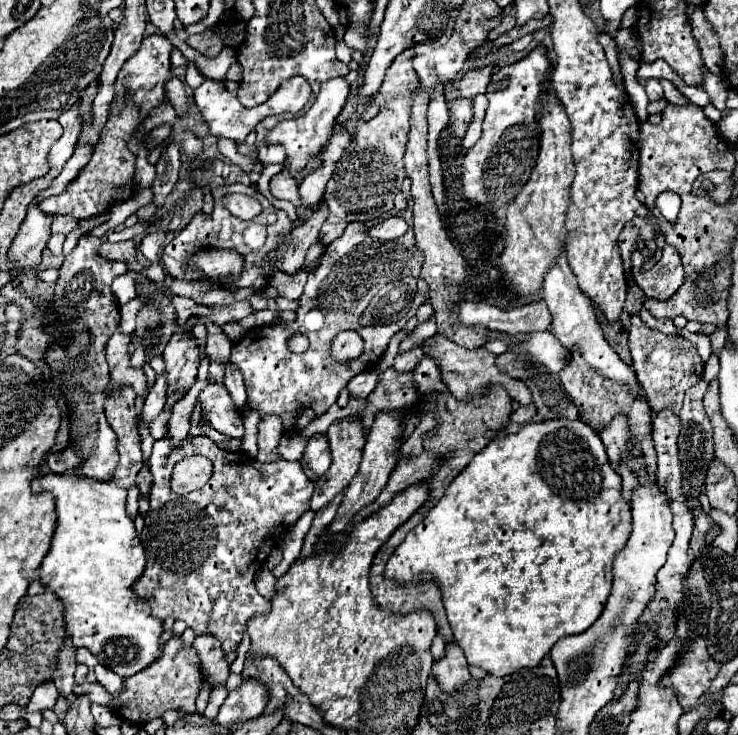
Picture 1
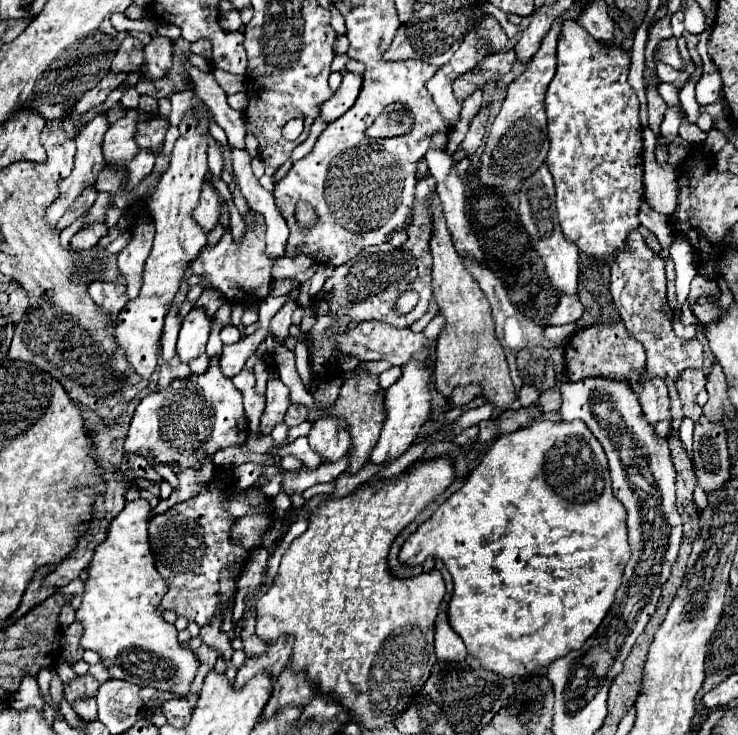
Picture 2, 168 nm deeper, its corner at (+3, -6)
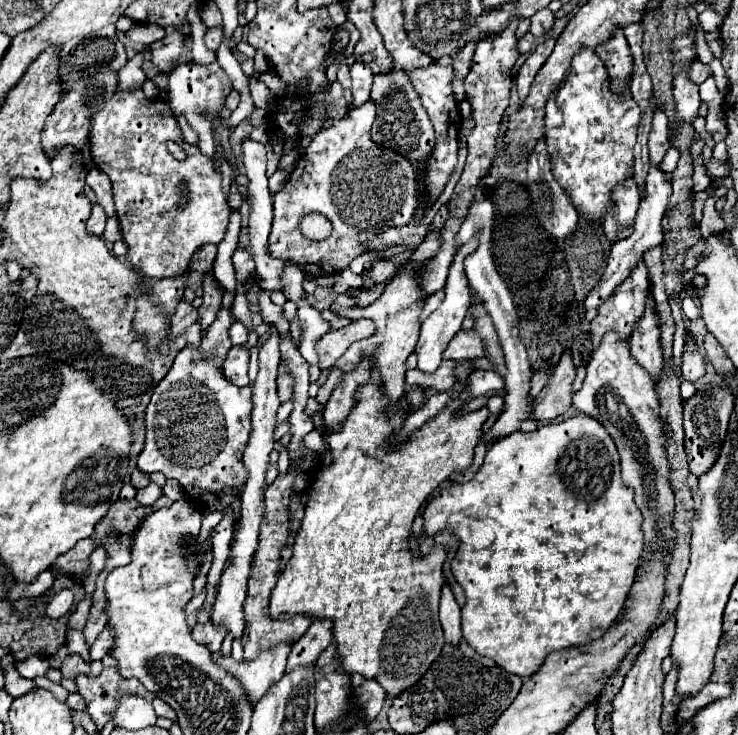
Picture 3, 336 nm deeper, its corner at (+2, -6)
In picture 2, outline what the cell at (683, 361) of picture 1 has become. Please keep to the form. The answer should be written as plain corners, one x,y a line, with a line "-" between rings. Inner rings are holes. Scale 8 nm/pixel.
631,230
625,238
629,252
623,246
611,260
611,296
627,330
643,344
647,352
649,376
677,380
685,368
703,368
703,346
697,338
685,340
675,336
671,320
673,310
667,306
665,296
665,262
643,242
639,230

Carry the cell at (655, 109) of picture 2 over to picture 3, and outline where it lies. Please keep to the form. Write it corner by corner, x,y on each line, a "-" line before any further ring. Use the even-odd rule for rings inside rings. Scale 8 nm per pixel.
664,108
654,110
648,148
650,148
650,162
652,164
662,162
666,150
670,148
670,142
668,142
668,116
666,116

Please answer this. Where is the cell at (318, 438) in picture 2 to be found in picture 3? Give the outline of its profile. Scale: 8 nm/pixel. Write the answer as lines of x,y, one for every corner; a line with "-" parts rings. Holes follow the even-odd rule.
368,360
360,364
358,370
352,374
344,374
342,384
332,392
326,408
324,408
324,426
326,428
336,428
340,426
350,410
356,406
356,392
360,386
364,386
370,380
370,366

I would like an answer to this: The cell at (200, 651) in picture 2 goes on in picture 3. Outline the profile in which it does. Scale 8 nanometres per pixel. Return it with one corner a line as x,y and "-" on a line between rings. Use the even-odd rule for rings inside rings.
210,622
206,624
196,624
192,628
192,638
200,644
206,644
206,648
210,652
220,652
220,646
222,646
222,640
224,640
226,632
220,632
220,628
212,628

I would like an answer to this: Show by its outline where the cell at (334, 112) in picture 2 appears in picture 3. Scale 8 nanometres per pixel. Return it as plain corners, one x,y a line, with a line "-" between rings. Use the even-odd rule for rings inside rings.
354,62
350,66
352,74
352,106
362,106
370,98
370,88
372,88
372,70
364,62

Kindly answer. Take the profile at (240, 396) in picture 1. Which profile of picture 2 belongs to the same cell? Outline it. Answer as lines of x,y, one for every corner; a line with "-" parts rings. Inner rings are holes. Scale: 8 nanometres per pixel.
259,322
259,328
255,330
255,334
231,344
231,346
223,346
223,352
221,352
221,370
223,374
228,378
232,378
237,375
243,364
247,362
247,358
255,352
257,348
257,340
259,344
265,340
267,336
267,324
265,322

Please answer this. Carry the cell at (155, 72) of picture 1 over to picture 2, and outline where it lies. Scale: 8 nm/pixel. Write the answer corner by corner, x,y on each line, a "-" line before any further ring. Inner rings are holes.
155,36
147,46
145,46
145,64
141,68
141,74
147,76
149,80
163,78
173,64
173,44
169,38

